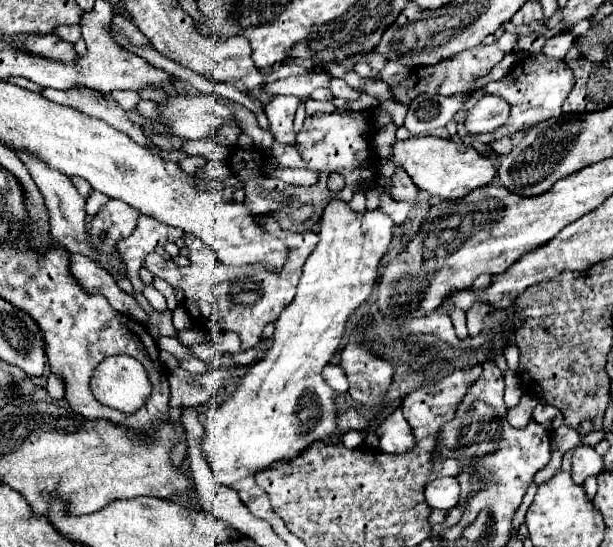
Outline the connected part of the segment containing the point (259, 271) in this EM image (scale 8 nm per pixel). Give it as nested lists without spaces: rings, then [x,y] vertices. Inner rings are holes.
[[[273,218],[273,222],[271,220],[265,222],[263,228],[271,236],[283,240],[289,248],[287,262],[281,268],[281,272],[269,270],[261,264],[239,266],[239,268],[221,264],[221,260],[217,260],[215,252],[193,234],[185,234],[185,246],[189,248],[189,262],[191,262],[187,268],[181,268],[173,260],[163,258],[155,252],[148,254],[145,258],[145,267],[154,276],[167,280],[175,290],[183,290],[185,310],[189,312],[193,324],[199,330],[203,330],[205,334],[233,330],[241,336],[241,348],[247,350],[247,348],[253,348],[261,340],[263,326],[273,322],[283,312],[283,308],[287,304],[291,304],[291,300],[295,296],[295,288],[297,288],[301,272],[303,272],[303,264],[319,240],[317,232],[313,232],[313,230],[307,230],[307,232],[283,230],[275,218]]]

